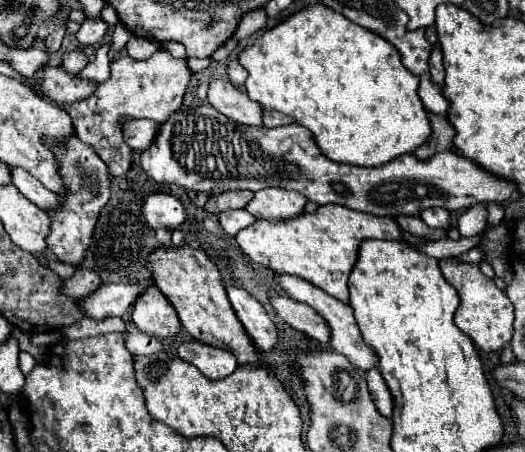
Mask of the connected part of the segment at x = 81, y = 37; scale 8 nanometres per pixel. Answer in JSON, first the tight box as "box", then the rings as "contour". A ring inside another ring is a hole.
{"box":[75,18,107,46],"contour":[[[87,18],[79,32],[75,34],[81,46],[93,46],[95,42],[99,42],[107,32],[107,22],[105,20],[97,20],[97,18]]]}

